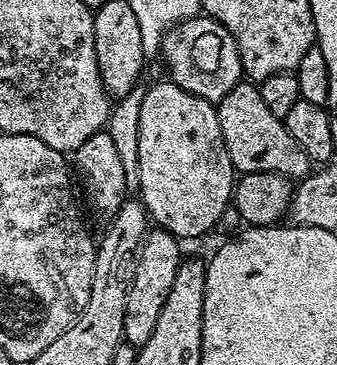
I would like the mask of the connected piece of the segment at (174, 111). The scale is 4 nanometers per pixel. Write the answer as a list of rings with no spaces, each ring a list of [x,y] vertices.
[[[156,82],[144,90],[142,112],[138,119],[138,191],[149,219],[159,229],[176,235],[177,239],[200,238],[215,227],[216,221],[234,198],[234,171],[232,161],[222,140],[215,105],[202,96],[186,92],[177,82]]]

